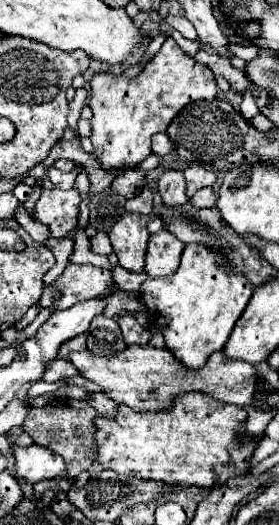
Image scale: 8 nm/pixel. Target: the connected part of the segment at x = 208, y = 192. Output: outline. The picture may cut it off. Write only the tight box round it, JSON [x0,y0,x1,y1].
[189,187,215,207]

